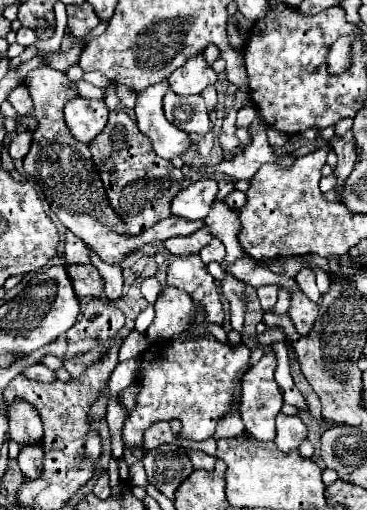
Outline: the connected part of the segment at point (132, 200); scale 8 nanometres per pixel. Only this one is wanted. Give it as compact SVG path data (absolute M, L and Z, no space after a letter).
M110 113L110 119L104 131L90 141L90 151L98 175L104 183L108 201L112 209L122 217L126 233L140 235L158 221L170 217L170 201L182 189L182 171L176 169L170 161L158 157L150 145L150 139L142 135L136 121L126 113Z

